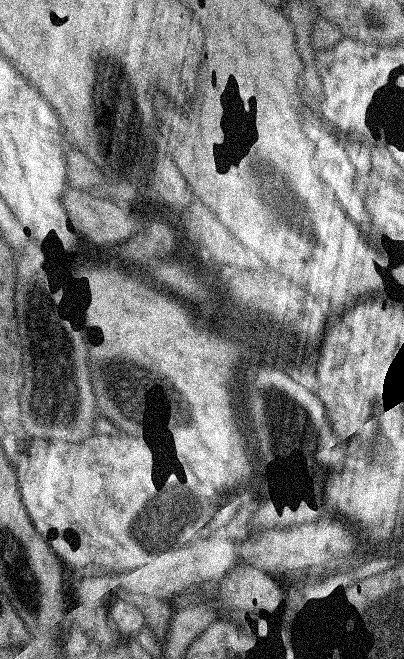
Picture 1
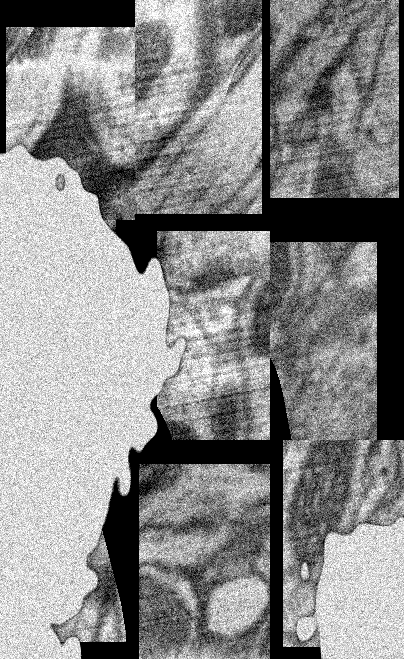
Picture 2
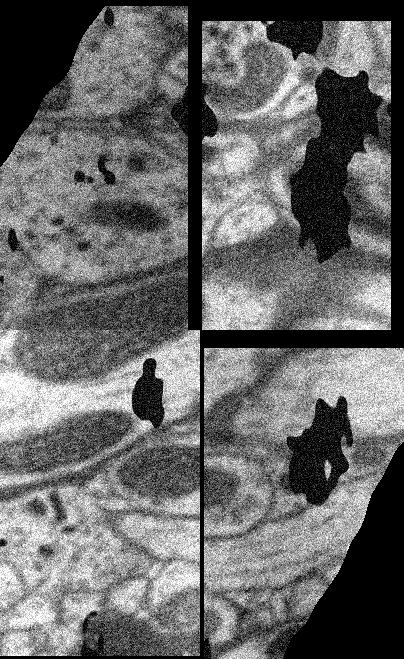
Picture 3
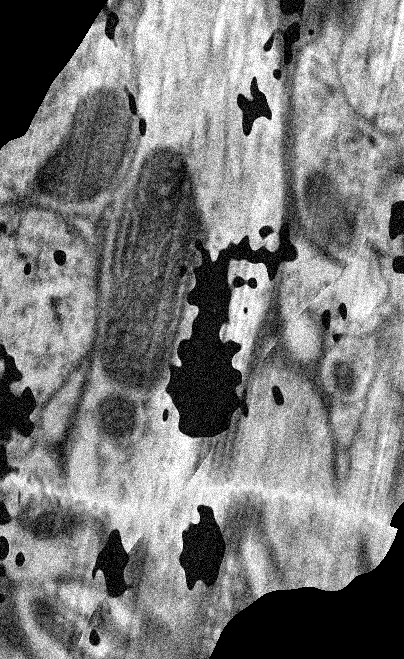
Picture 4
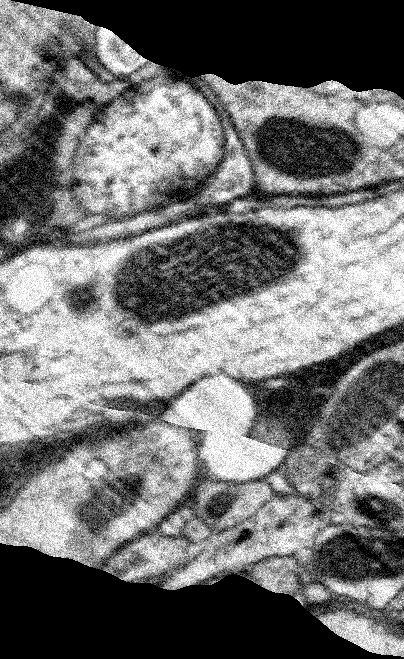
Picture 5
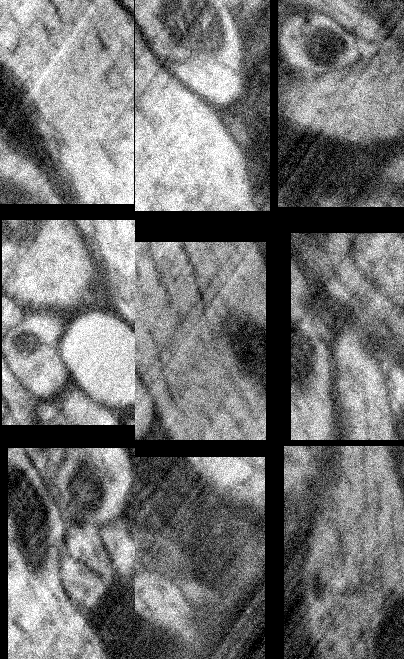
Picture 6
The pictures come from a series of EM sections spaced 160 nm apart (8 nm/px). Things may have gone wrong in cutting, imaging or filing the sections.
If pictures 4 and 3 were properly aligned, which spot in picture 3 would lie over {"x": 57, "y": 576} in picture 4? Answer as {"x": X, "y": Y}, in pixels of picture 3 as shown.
{"x": 373, "y": 151}

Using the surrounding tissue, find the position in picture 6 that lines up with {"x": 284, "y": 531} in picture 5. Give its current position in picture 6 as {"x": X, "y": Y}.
{"x": 25, "y": 416}

